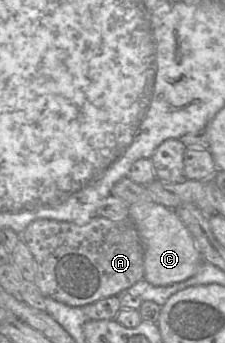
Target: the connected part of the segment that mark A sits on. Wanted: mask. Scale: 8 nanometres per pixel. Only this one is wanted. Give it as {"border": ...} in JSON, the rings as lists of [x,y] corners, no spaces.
{"border":[[[95,216],[85,225],[38,219],[31,222],[20,235],[37,264],[34,284],[44,297],[50,297],[66,305],[83,307],[106,297],[118,296],[144,278],[144,247],[129,217],[113,221]]]}

